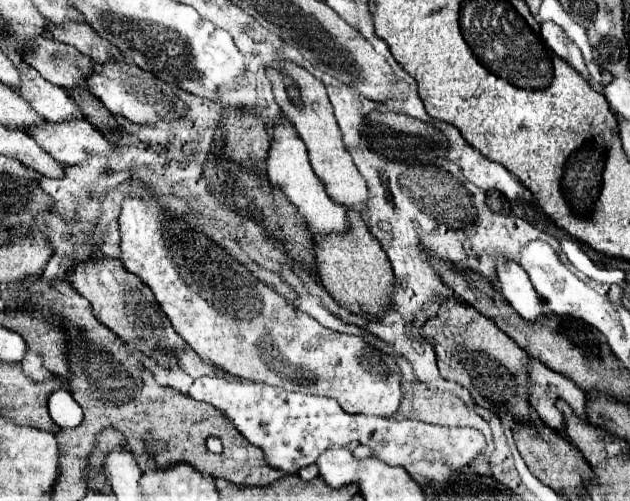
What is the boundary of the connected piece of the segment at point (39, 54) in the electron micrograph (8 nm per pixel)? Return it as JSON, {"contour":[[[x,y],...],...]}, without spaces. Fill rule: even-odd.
{"contour":[[[41,35],[29,55],[21,59],[33,65],[47,81],[63,87],[65,91],[85,85],[85,75],[93,71],[93,61],[61,41],[53,41]]]}

